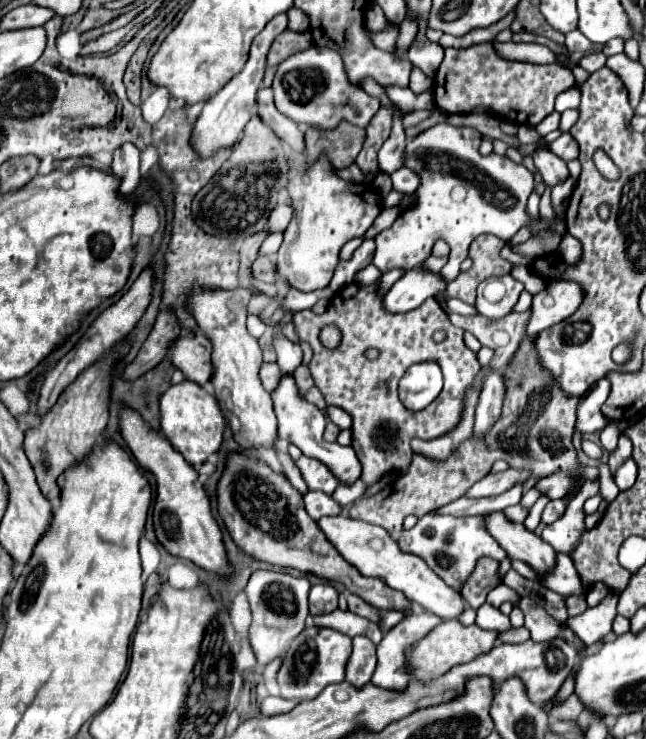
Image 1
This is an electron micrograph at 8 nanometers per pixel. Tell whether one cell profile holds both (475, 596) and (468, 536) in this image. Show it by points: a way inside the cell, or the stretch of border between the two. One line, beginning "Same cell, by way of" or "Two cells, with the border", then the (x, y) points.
Two cells, with the border (459, 590), (461, 589), (461, 586), (463, 586), (463, 582), (472, 574), (472, 571), (474, 570), (476, 563), (481, 558), (489, 557), (499, 562)

